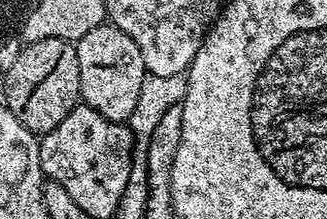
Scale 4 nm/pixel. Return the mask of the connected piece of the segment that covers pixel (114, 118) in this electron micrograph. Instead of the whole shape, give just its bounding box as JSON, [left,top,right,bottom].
[75,24,146,123]

